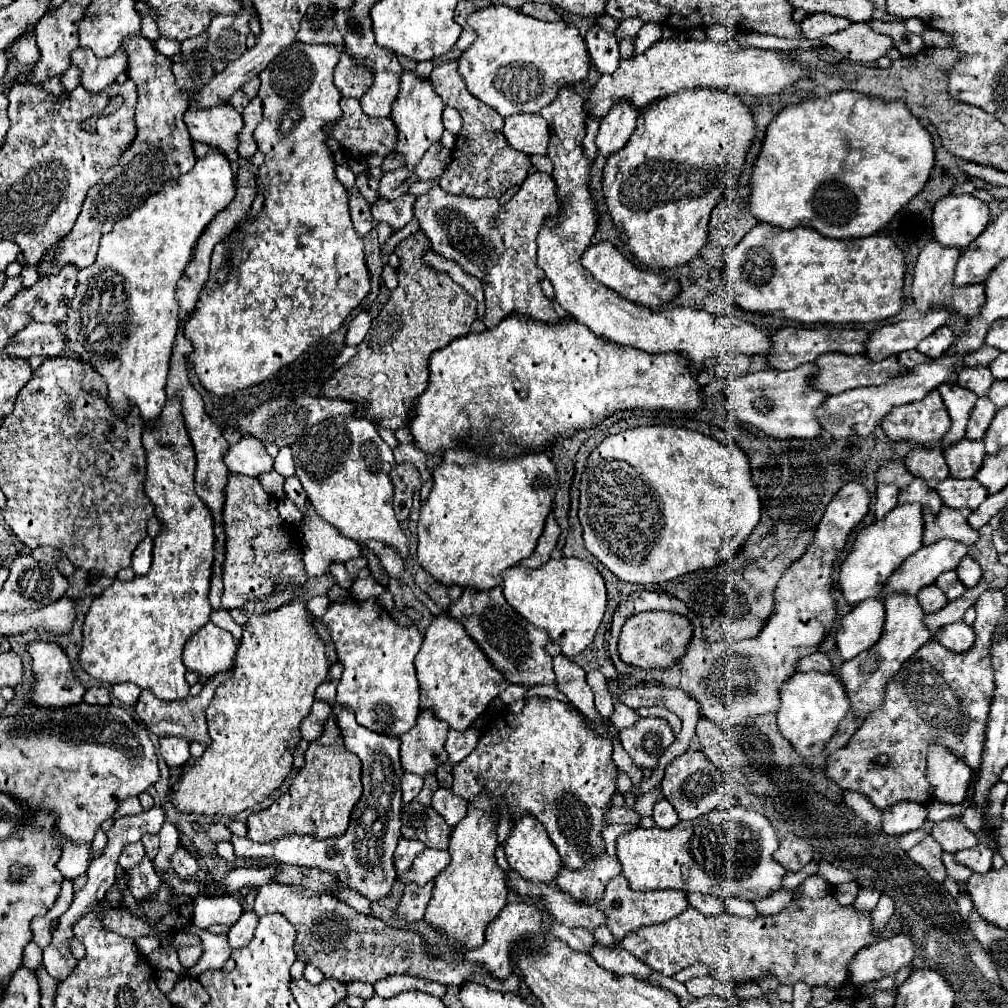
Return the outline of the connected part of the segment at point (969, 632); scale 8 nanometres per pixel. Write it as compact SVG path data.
M959 620L957 624L949 624L949 628L941 630L941 644L951 652L969 652L975 644L975 630L963 620Z

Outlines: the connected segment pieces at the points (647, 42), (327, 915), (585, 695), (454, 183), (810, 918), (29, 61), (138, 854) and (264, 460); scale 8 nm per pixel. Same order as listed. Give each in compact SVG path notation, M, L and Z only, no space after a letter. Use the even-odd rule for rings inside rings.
M647 22L643 24L643 28L639 30L637 34L637 42L635 42L635 54L641 54L643 50L647 50L649 46L653 46L655 42L661 40L661 24L653 24L653 22Z
M281 882L265 884L259 888L257 900L255 900L255 914L265 916L273 912L283 914L295 928L297 960L317 966L327 980L333 978L343 984L349 984L355 980L375 984L377 980L391 974L407 974L415 966L411 962L411 946L417 946L417 976L435 980L445 986L449 984L461 986L471 974L481 974L477 972L477 968L469 968L465 960L453 958L447 962L447 960L433 958L427 952L427 946L423 944L419 934L391 928L375 916L359 914L345 902L325 892L315 892L303 886L281 884ZM425 970L429 972L429 976L423 974Z
M555 656L553 658L553 668L555 668L555 674L557 674L557 690L561 690L569 702L589 720L595 720L595 722L603 722L607 724L609 732L617 736L617 730L611 726L609 720L603 720L595 706L593 706L593 692L589 688L589 684L585 682L585 672L581 666L577 666L575 662L567 660L565 656Z
M445 60L441 62L429 76L433 90L441 96L445 106L455 108L463 118L463 128L457 134L455 148L451 150L451 162L445 168L441 176L441 188L451 194L463 194L469 198L501 198L509 188L521 186L523 180L529 174L531 158L523 152L517 152L509 148L501 128L503 118L489 108L487 104L481 104L469 90L465 88L465 82L461 82L461 76L457 72L457 60Z
M809 876L795 890L793 902L779 914L749 920L729 912L725 916L701 916L695 908L687 908L681 916L669 920L669 924L631 932L621 946L653 972L665 976L701 962L713 970L713 978L721 982L731 980L737 986L769 972L785 986L805 982L809 986L841 990L849 984L847 964L851 958L877 940L869 914L859 914L853 906L839 906L831 884L819 876Z
M29 30L29 32L21 34L19 38L15 38L13 44L9 46L9 52L11 52L11 58L17 60L19 64L33 66L41 56L39 46L35 42L35 30Z
M135 842L135 844L127 844L119 856L119 864L123 868L133 868L133 864L141 862L141 858L145 856L145 850L143 850L143 844L141 842Z
M243 436L235 446L231 446L225 456L225 464L229 472L253 478L273 470L273 458L267 454L263 442L255 436Z

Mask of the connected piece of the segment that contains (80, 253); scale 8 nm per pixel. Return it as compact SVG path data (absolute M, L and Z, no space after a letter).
M141 34L125 38L121 42L121 48L129 58L127 76L137 84L139 92L135 112L137 136L131 146L121 154L117 164L93 188L89 188L73 228L57 242L59 248L55 250L55 246L51 246L43 252L39 260L39 276L57 274L67 264L79 270L93 264L99 250L99 238L105 232L111 232L115 222L121 220L125 212L131 214L147 200L147 196L155 194L167 180L189 172L195 164L193 142L183 122L183 114L189 106L189 94L183 94L177 88L169 58L157 54L157 50L151 46L151 40L143 38Z

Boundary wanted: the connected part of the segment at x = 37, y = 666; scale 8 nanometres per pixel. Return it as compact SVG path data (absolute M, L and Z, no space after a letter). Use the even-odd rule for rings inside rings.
M37 640L29 644L27 652L31 654L31 672L33 672L29 704L39 708L65 708L65 706L75 706L83 702L85 686L77 680L77 676L69 676L71 664L65 650L59 644Z

